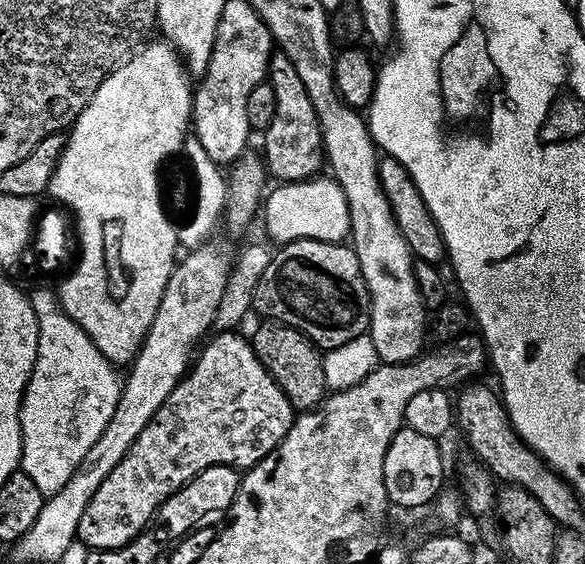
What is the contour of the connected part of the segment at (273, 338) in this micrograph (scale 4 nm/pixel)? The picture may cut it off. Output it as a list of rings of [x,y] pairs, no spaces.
[[[266,319],[254,330],[251,343],[259,362],[283,390],[287,402],[294,410],[317,407],[327,395],[323,374],[323,352],[302,332],[276,320]]]

